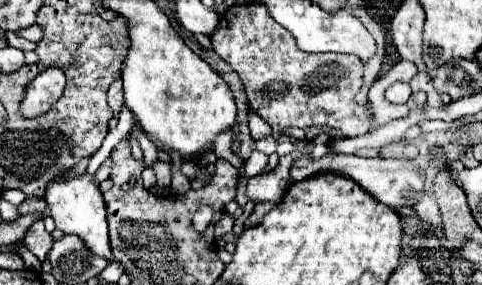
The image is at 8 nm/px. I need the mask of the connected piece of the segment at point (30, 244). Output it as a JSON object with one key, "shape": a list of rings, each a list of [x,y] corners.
{"shape":[[[37,220],[37,222],[27,230],[27,234],[25,234],[25,238],[23,238],[23,244],[25,244],[41,262],[45,260],[47,252],[49,252],[51,246],[53,246],[53,238],[51,238],[51,234],[45,230],[43,220]]]}

